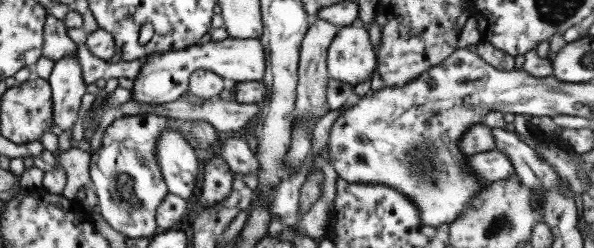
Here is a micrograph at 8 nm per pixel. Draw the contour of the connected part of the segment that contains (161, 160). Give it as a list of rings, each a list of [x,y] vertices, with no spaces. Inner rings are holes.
[[[169,123],[154,142],[155,160],[167,193],[184,200],[194,194],[198,158],[192,146]]]

